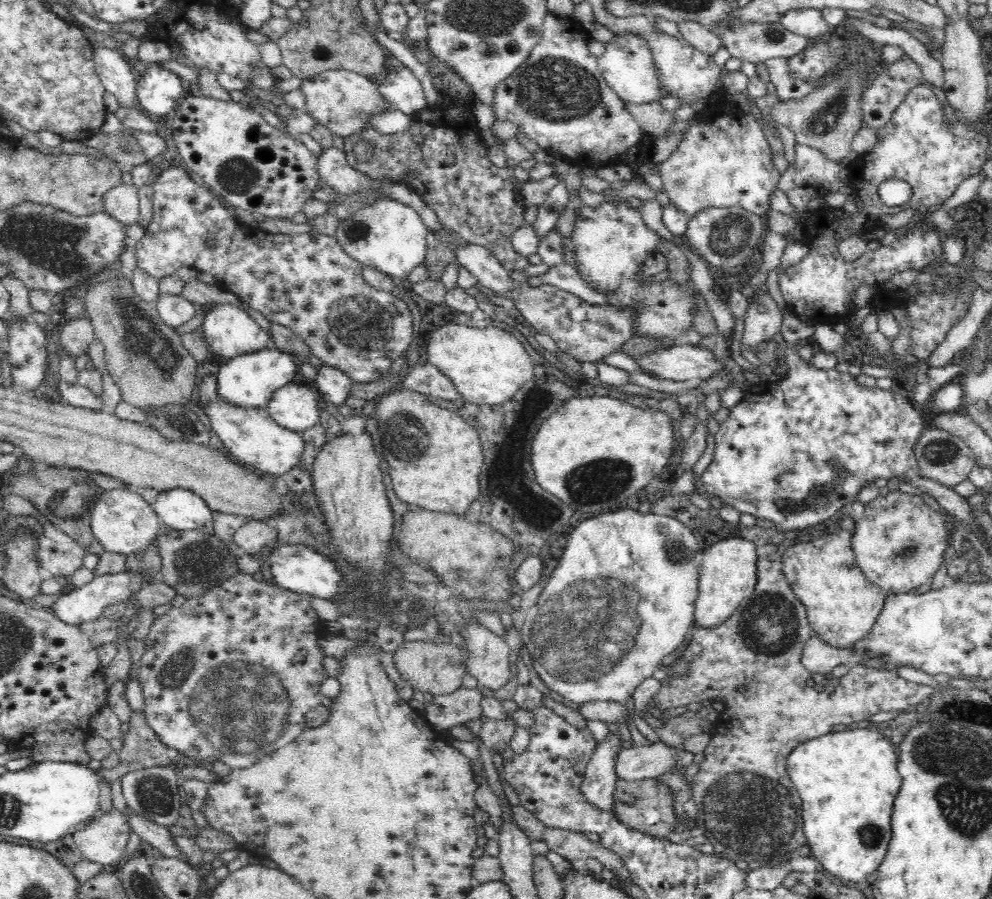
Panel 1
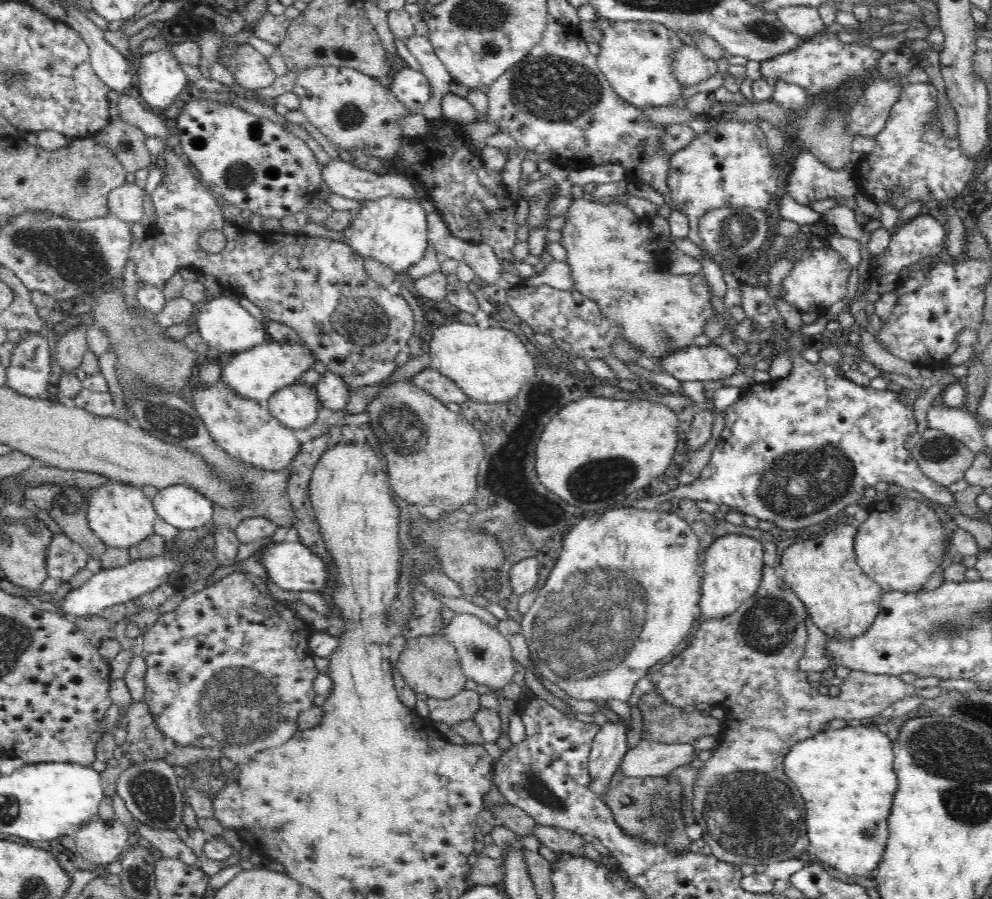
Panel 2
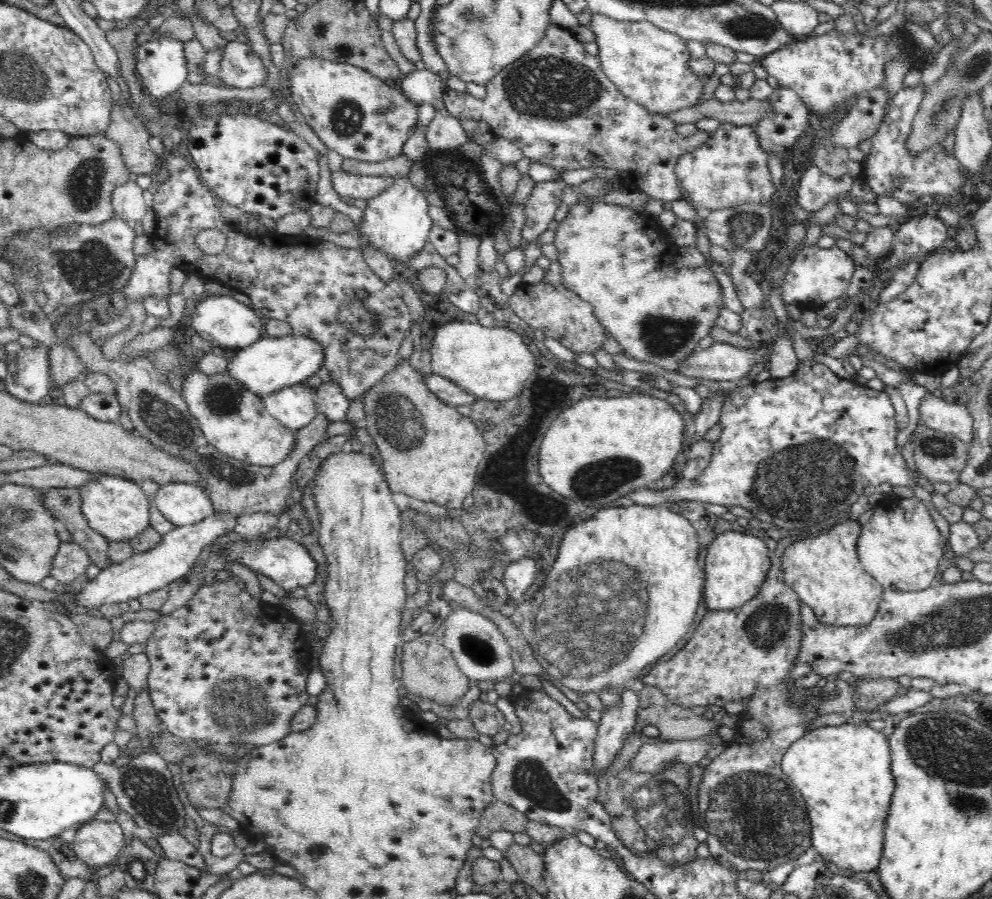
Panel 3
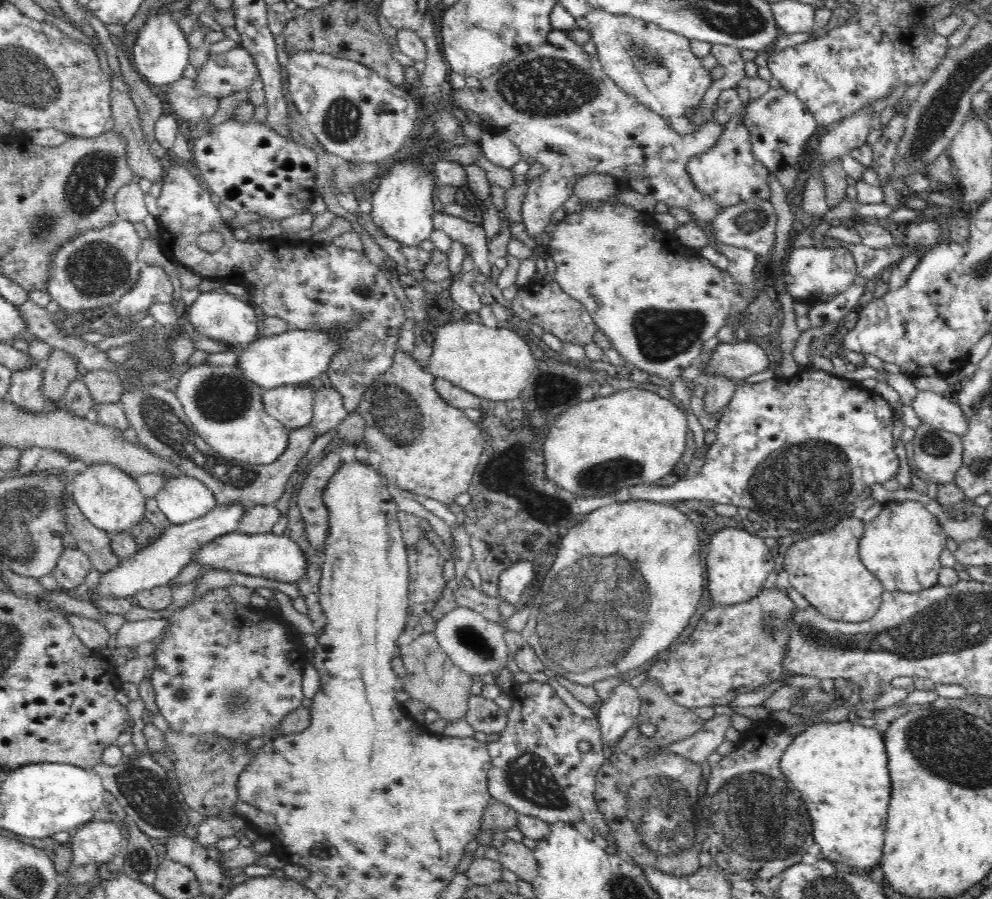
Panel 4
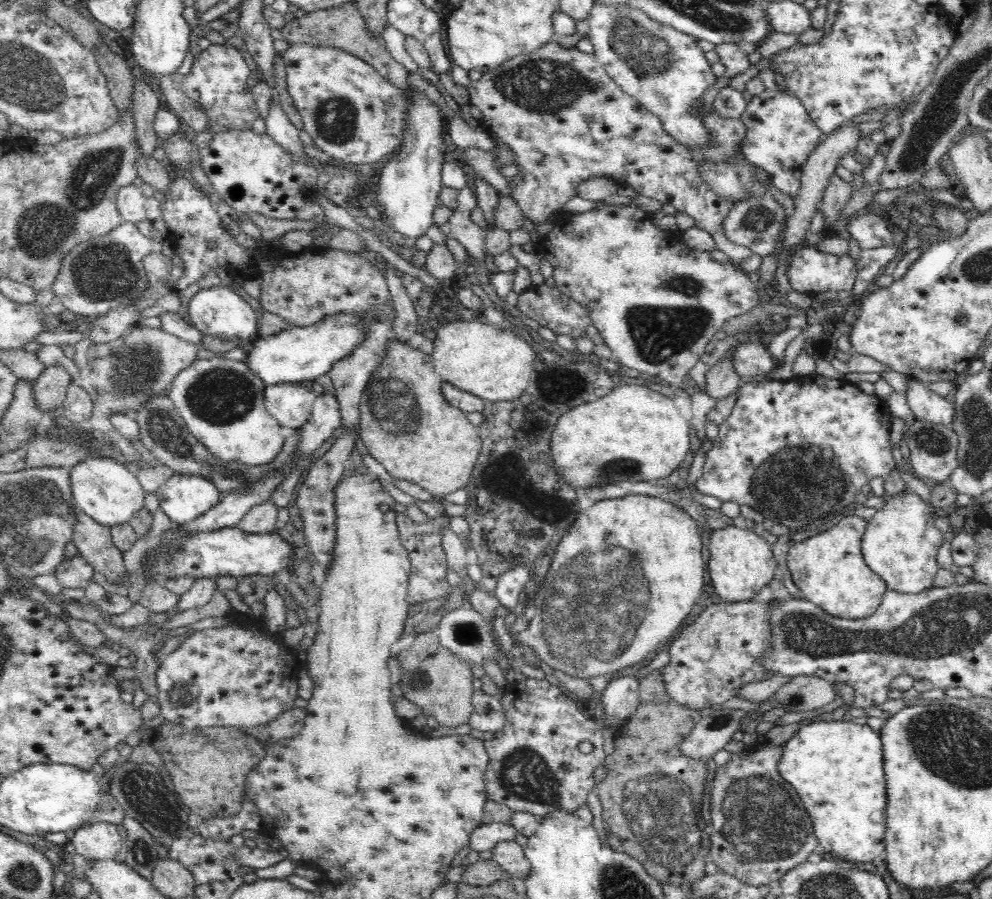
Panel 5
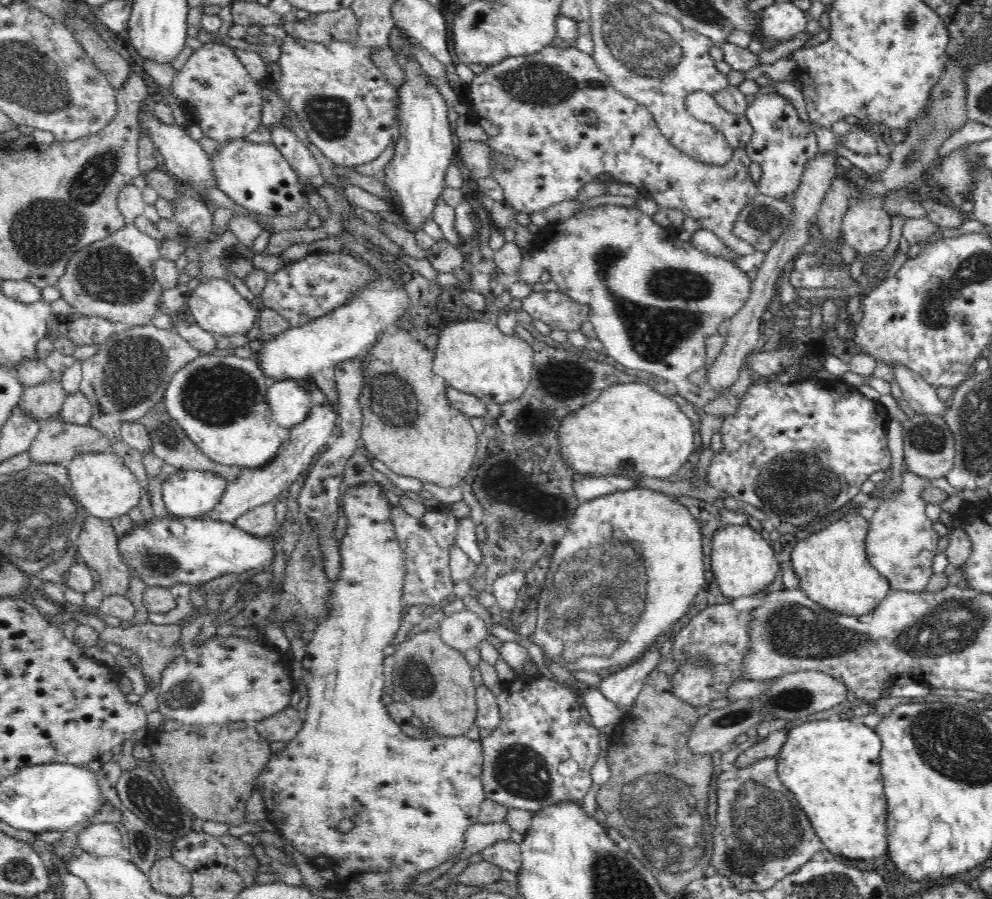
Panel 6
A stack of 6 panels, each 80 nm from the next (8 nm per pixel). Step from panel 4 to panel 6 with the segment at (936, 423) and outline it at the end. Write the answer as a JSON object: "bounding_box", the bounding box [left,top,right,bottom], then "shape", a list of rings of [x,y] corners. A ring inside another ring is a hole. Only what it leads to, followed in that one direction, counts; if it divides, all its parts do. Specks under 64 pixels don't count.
{"bounding_box":[894,365,948,417],"shape":[[[895,365],[894,375],[901,388],[903,398],[917,414],[944,417],[948,402],[942,401],[936,389],[914,371]]]}

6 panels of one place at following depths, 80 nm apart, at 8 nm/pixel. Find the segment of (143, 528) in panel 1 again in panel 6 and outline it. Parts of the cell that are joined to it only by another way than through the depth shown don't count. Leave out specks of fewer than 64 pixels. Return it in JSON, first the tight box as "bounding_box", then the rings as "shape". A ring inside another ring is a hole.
{"bounding_box":[68,452,143,520],"shape":[[[84,452],[74,456],[68,465],[68,476],[75,492],[74,500],[82,506],[87,513],[102,520],[120,518],[129,515],[141,502],[143,488],[136,476],[124,465],[123,458],[112,454]]]}

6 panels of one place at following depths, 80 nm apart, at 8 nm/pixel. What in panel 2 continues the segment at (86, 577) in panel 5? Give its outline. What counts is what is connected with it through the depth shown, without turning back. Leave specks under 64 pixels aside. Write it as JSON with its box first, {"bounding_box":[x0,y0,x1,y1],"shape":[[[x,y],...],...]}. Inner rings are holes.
{"bounding_box":[45,533,89,582],"shape":[[[54,533],[45,556],[47,576],[68,582],[78,570],[86,568],[88,558],[89,554],[65,533]]]}

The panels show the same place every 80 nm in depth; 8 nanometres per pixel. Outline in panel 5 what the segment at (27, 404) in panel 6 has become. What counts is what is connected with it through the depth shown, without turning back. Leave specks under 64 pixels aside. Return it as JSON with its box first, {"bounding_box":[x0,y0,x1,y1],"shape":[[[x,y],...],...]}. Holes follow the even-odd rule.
{"bounding_box":[32,366,71,415],"shape":[[[47,366],[32,388],[38,407],[52,415],[60,412],[71,379],[70,372],[64,366]]]}

